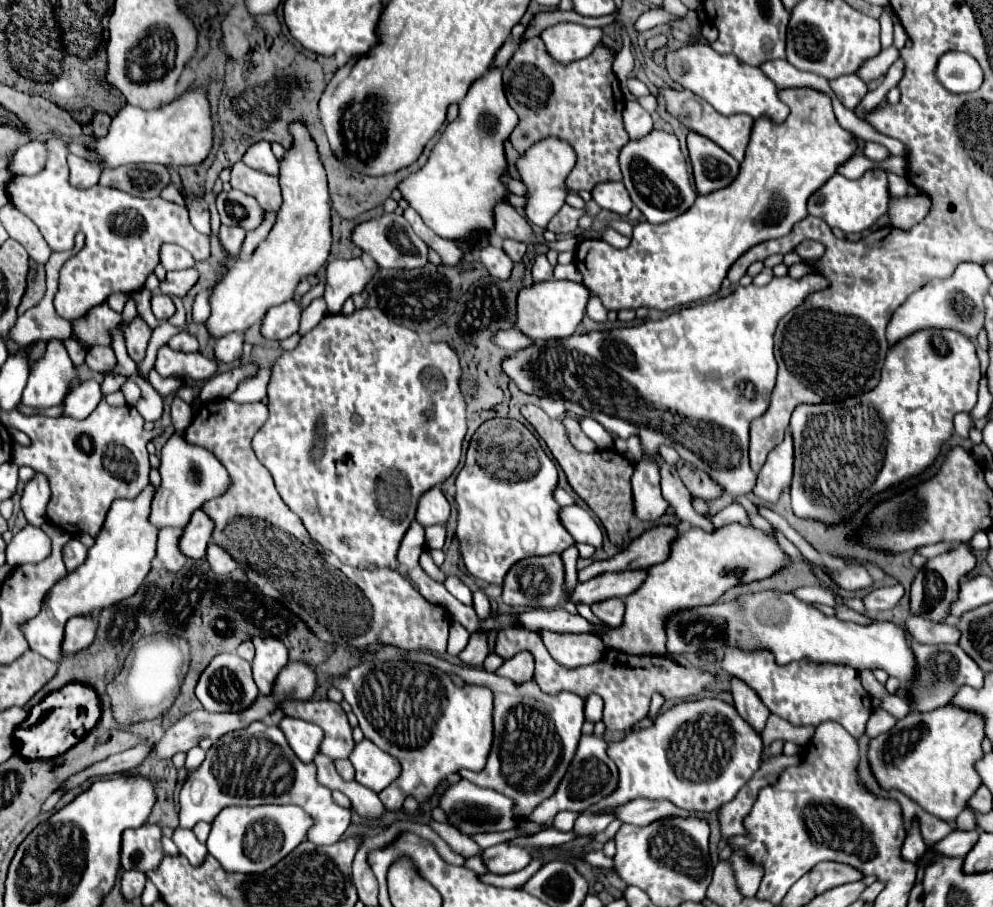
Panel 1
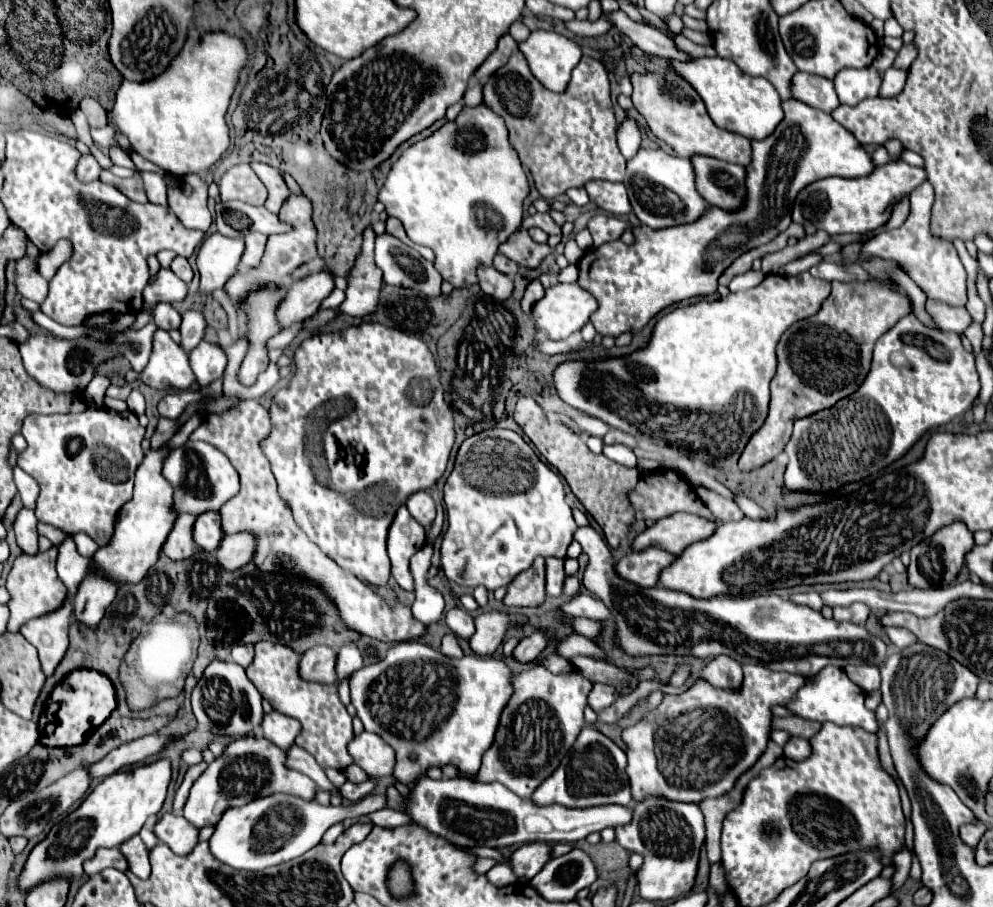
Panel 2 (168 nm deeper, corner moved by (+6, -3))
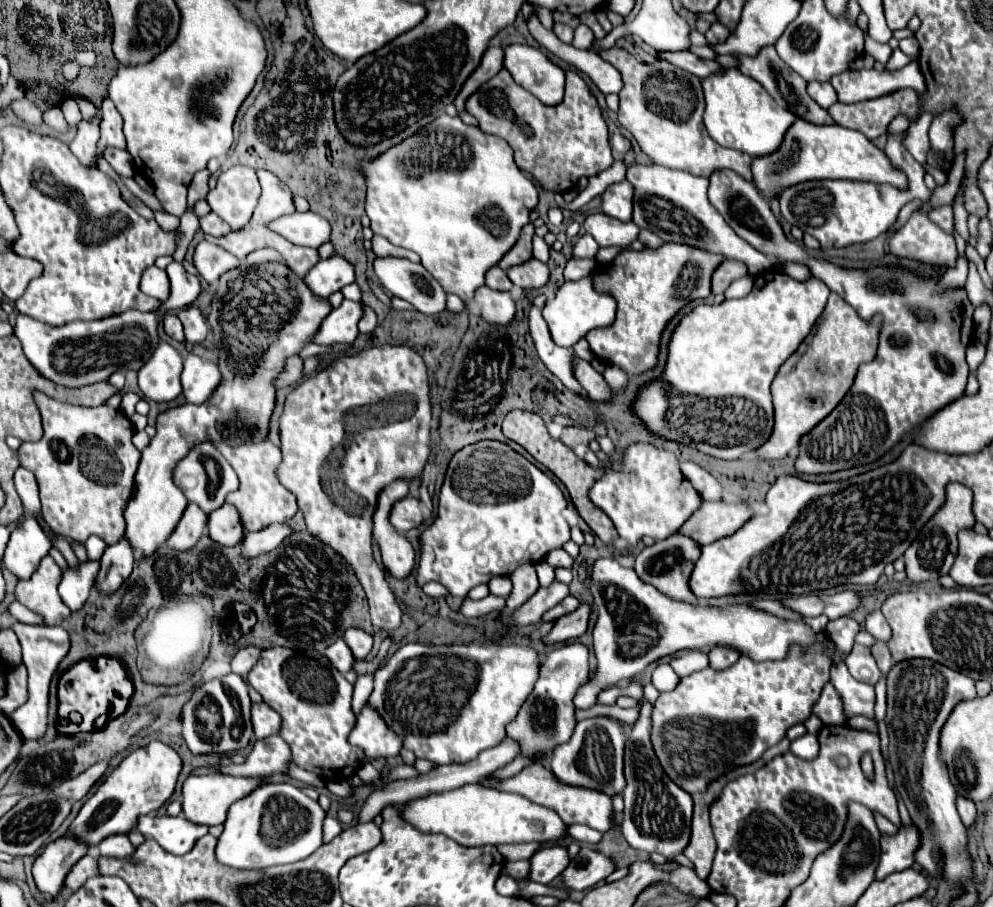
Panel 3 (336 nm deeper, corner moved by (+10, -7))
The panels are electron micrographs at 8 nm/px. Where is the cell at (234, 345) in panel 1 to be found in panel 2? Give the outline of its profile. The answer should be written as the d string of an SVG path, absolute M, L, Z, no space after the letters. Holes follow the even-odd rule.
M204 340L190 352L190 366L200 388L218 380L226 368L226 362L228 360L222 348L218 344L210 344Z

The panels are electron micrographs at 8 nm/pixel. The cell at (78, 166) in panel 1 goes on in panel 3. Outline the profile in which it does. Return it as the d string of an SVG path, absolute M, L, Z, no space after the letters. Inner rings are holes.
M100 116L92 122L86 122L82 120L78 124L78 134L76 138L72 140L70 144L70 150L72 154L82 162L82 166L86 168L92 168L96 166L98 162L98 156L96 156L96 148L98 148L98 140L100 140L100 130L98 130L98 124L100 124Z

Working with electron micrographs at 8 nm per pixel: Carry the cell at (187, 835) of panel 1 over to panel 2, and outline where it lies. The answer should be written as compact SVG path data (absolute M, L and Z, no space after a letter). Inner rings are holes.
M164 814L154 824L154 834L160 842L172 848L174 854L186 856L192 852L192 848L198 844L198 828L194 828L184 816L176 814Z

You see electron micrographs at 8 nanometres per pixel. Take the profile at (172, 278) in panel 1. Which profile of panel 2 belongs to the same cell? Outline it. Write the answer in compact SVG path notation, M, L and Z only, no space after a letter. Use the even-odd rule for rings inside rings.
M160 268L156 276L150 278L150 282L144 288L144 302L150 304L152 308L158 302L176 302L184 300L188 292L188 286L170 270L170 268Z

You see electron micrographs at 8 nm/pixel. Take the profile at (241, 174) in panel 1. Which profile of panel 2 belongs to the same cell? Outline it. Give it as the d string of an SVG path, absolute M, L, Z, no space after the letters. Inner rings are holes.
M236 164L232 166L222 180L220 186L220 200L242 200L252 206L262 206L266 200L266 186L262 180L252 172L250 164Z

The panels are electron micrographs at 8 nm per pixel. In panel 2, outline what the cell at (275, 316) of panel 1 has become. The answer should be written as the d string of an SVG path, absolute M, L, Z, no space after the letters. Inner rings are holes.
M316 272L294 282L284 300L278 306L278 320L282 328L288 328L294 322L314 316L320 308L320 302L334 290L332 272Z

